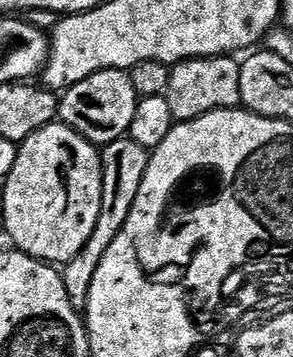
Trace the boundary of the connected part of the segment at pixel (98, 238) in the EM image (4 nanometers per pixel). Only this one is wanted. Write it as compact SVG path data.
M125 136L109 142L103 147L100 163L104 166L104 192L102 194L102 212L98 224L86 242L86 248L74 256L63 267L64 283L68 299L77 308L88 305L90 284L94 280L94 272L98 272L98 264L102 264L102 256L106 256L106 248L114 244L114 236L122 232L122 224L126 224L126 216L130 216L130 208L134 208L134 196L138 196L138 188L142 188L142 176L146 176L150 152L142 144L138 144L131 136Z

